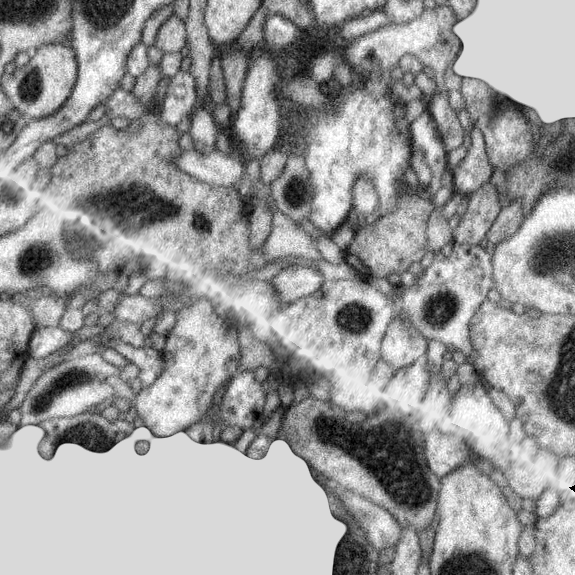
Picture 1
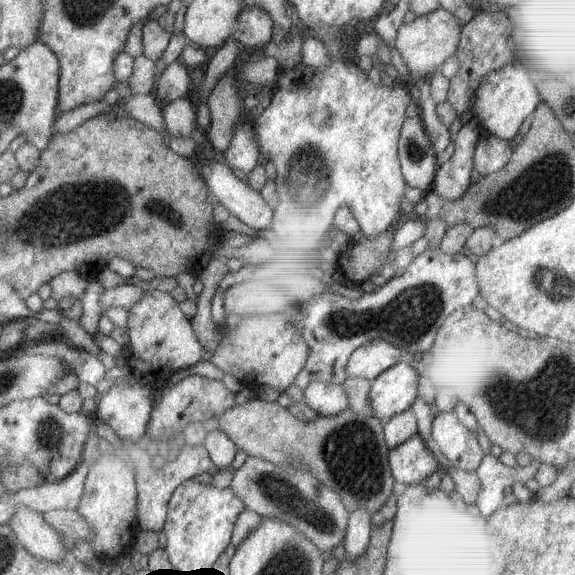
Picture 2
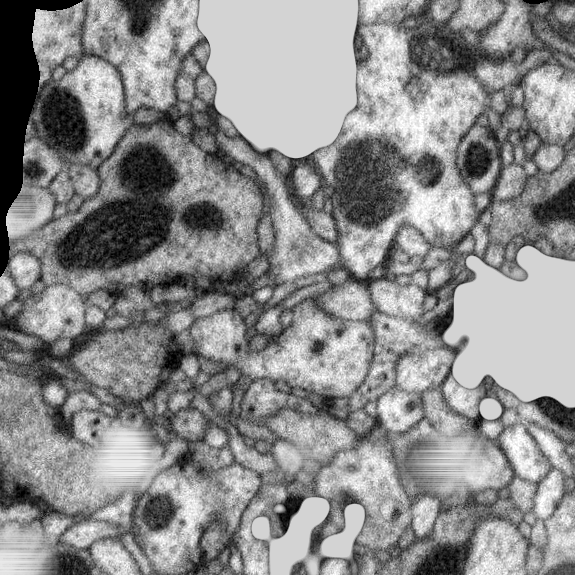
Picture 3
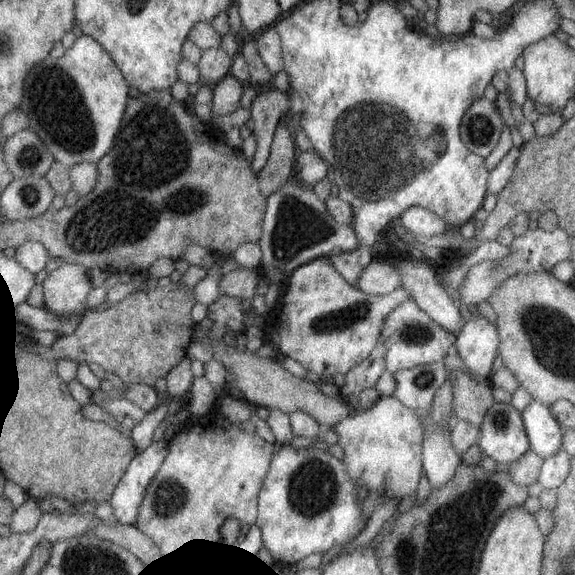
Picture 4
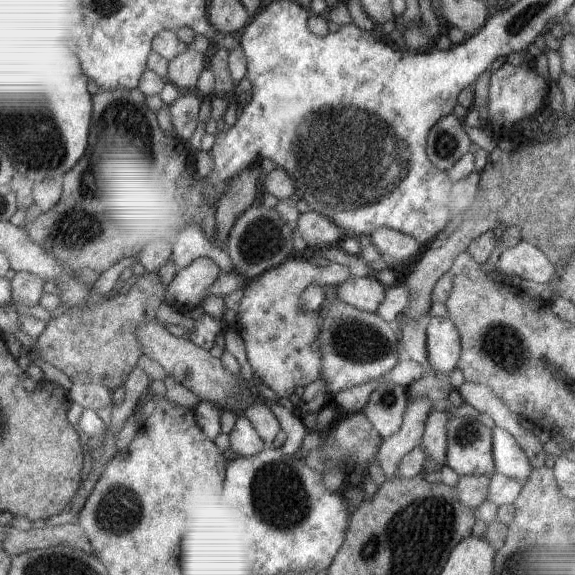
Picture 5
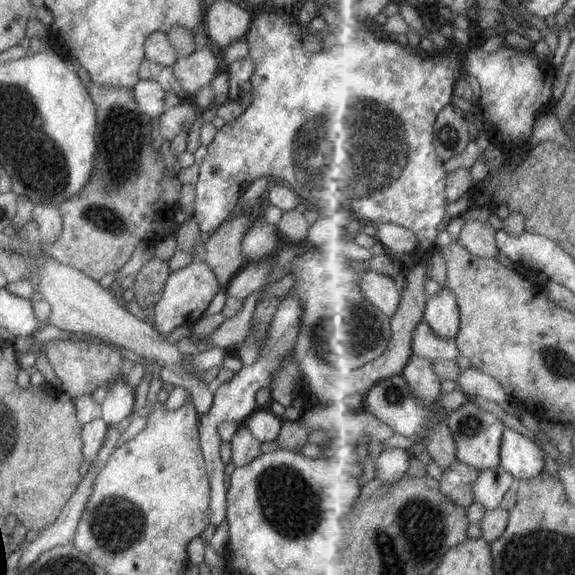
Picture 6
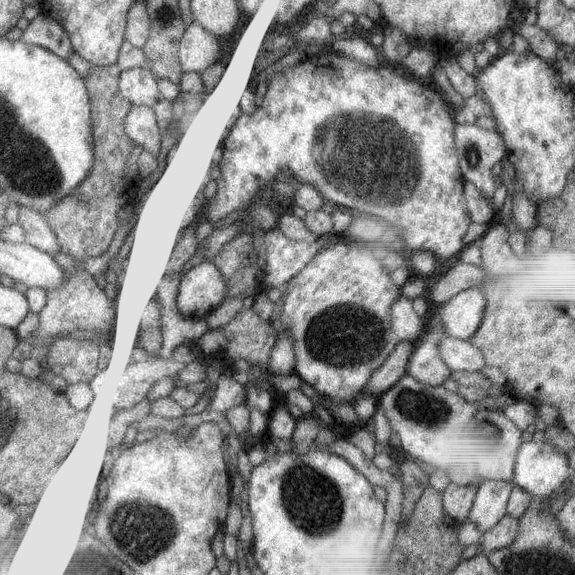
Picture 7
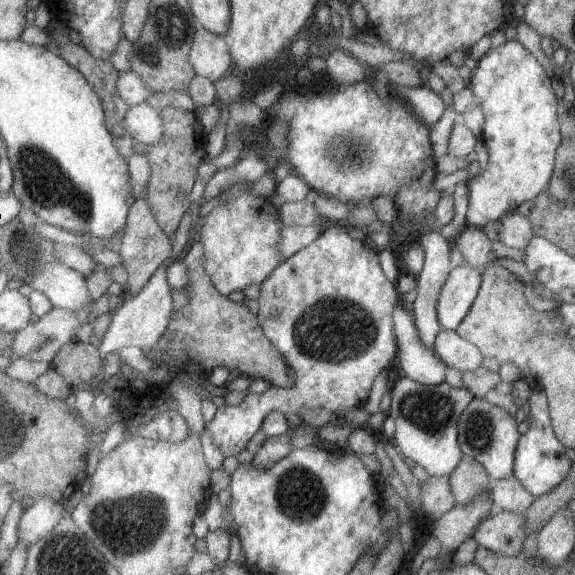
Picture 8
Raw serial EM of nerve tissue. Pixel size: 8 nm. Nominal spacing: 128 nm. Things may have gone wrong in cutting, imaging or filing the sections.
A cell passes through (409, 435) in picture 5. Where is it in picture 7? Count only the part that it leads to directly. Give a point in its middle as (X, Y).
(427, 367)

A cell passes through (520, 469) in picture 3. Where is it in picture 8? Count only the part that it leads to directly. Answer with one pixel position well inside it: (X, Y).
(540, 463)

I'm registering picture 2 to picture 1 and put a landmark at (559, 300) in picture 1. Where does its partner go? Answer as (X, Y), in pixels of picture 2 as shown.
(534, 316)

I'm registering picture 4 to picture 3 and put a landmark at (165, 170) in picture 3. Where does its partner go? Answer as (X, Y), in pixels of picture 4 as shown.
(167, 151)

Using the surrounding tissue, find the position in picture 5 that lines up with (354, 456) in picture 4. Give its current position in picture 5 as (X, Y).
(313, 468)

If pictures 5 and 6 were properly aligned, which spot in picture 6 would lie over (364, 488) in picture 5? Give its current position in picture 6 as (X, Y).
(364, 480)

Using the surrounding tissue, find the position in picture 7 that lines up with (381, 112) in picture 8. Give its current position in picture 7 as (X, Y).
(392, 116)

